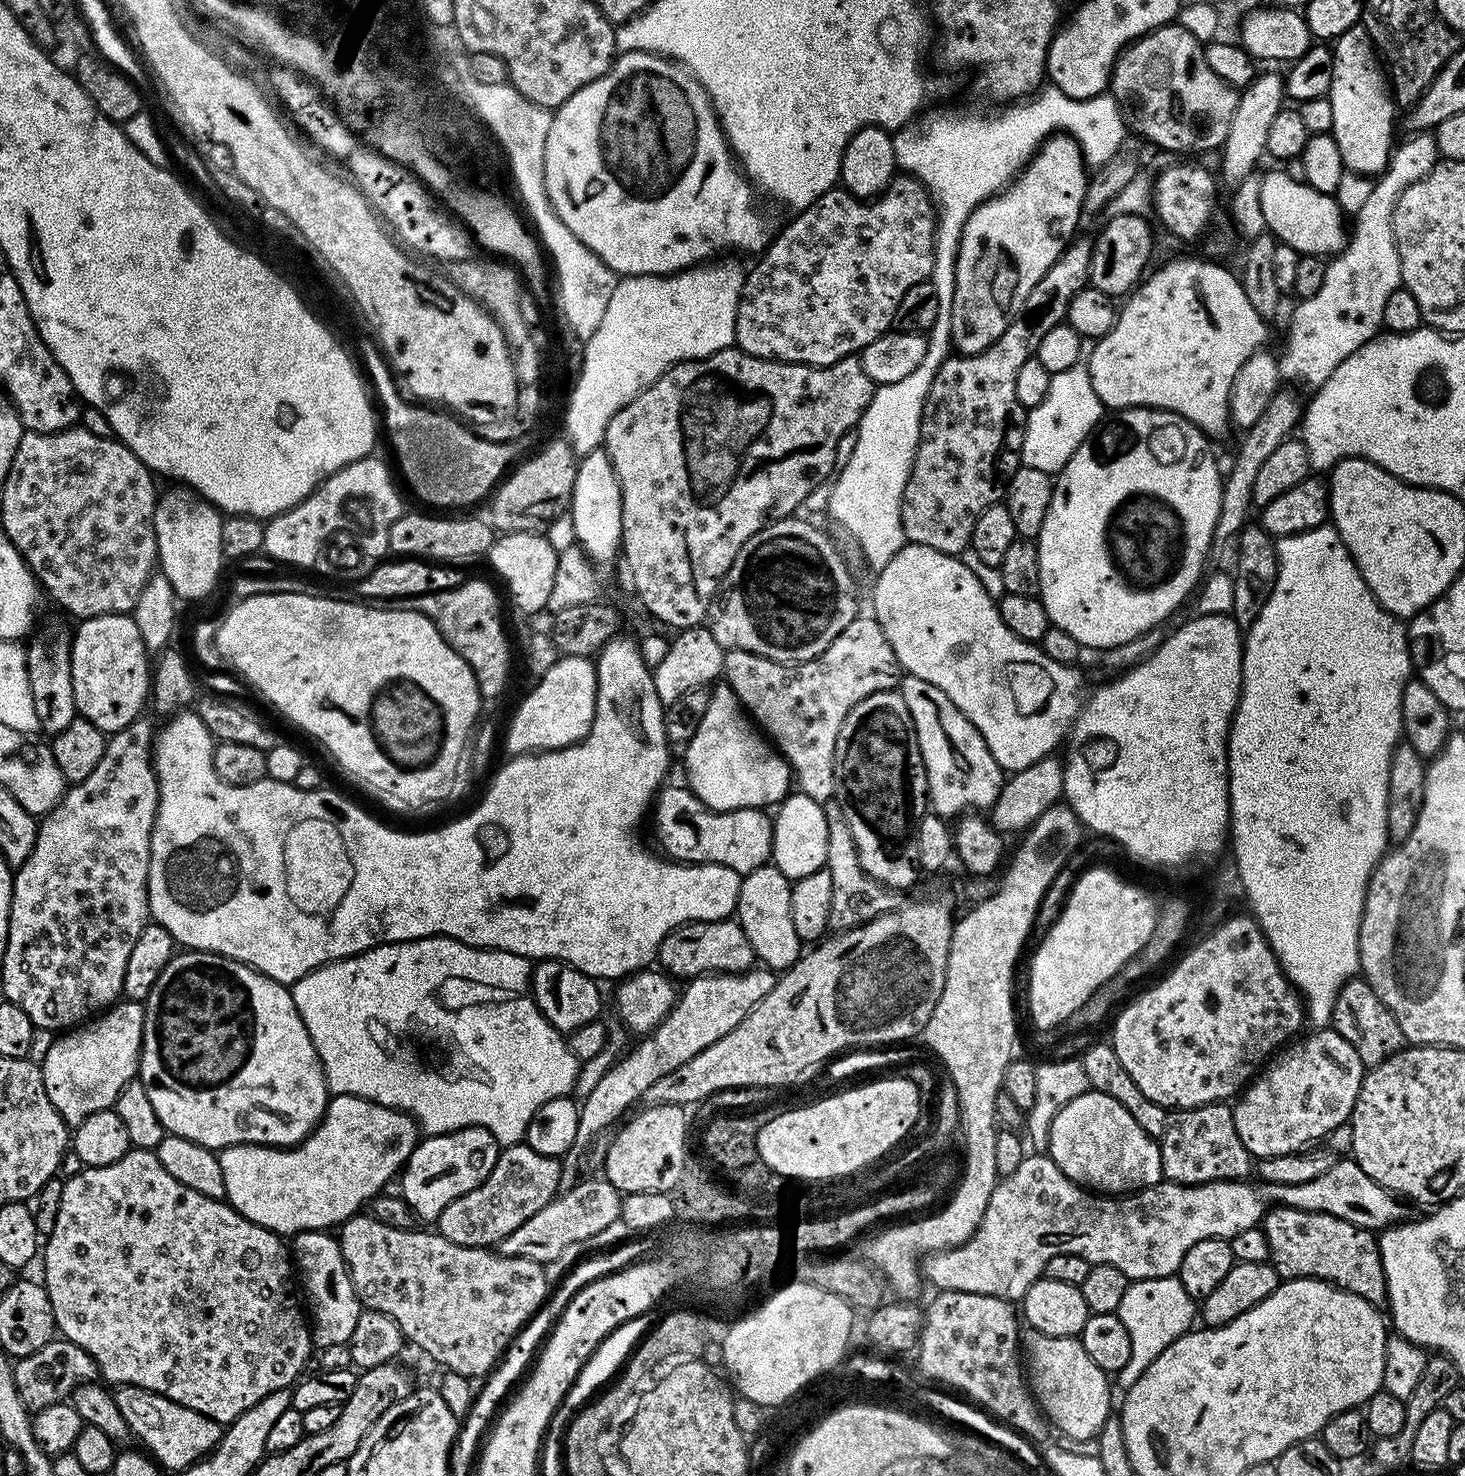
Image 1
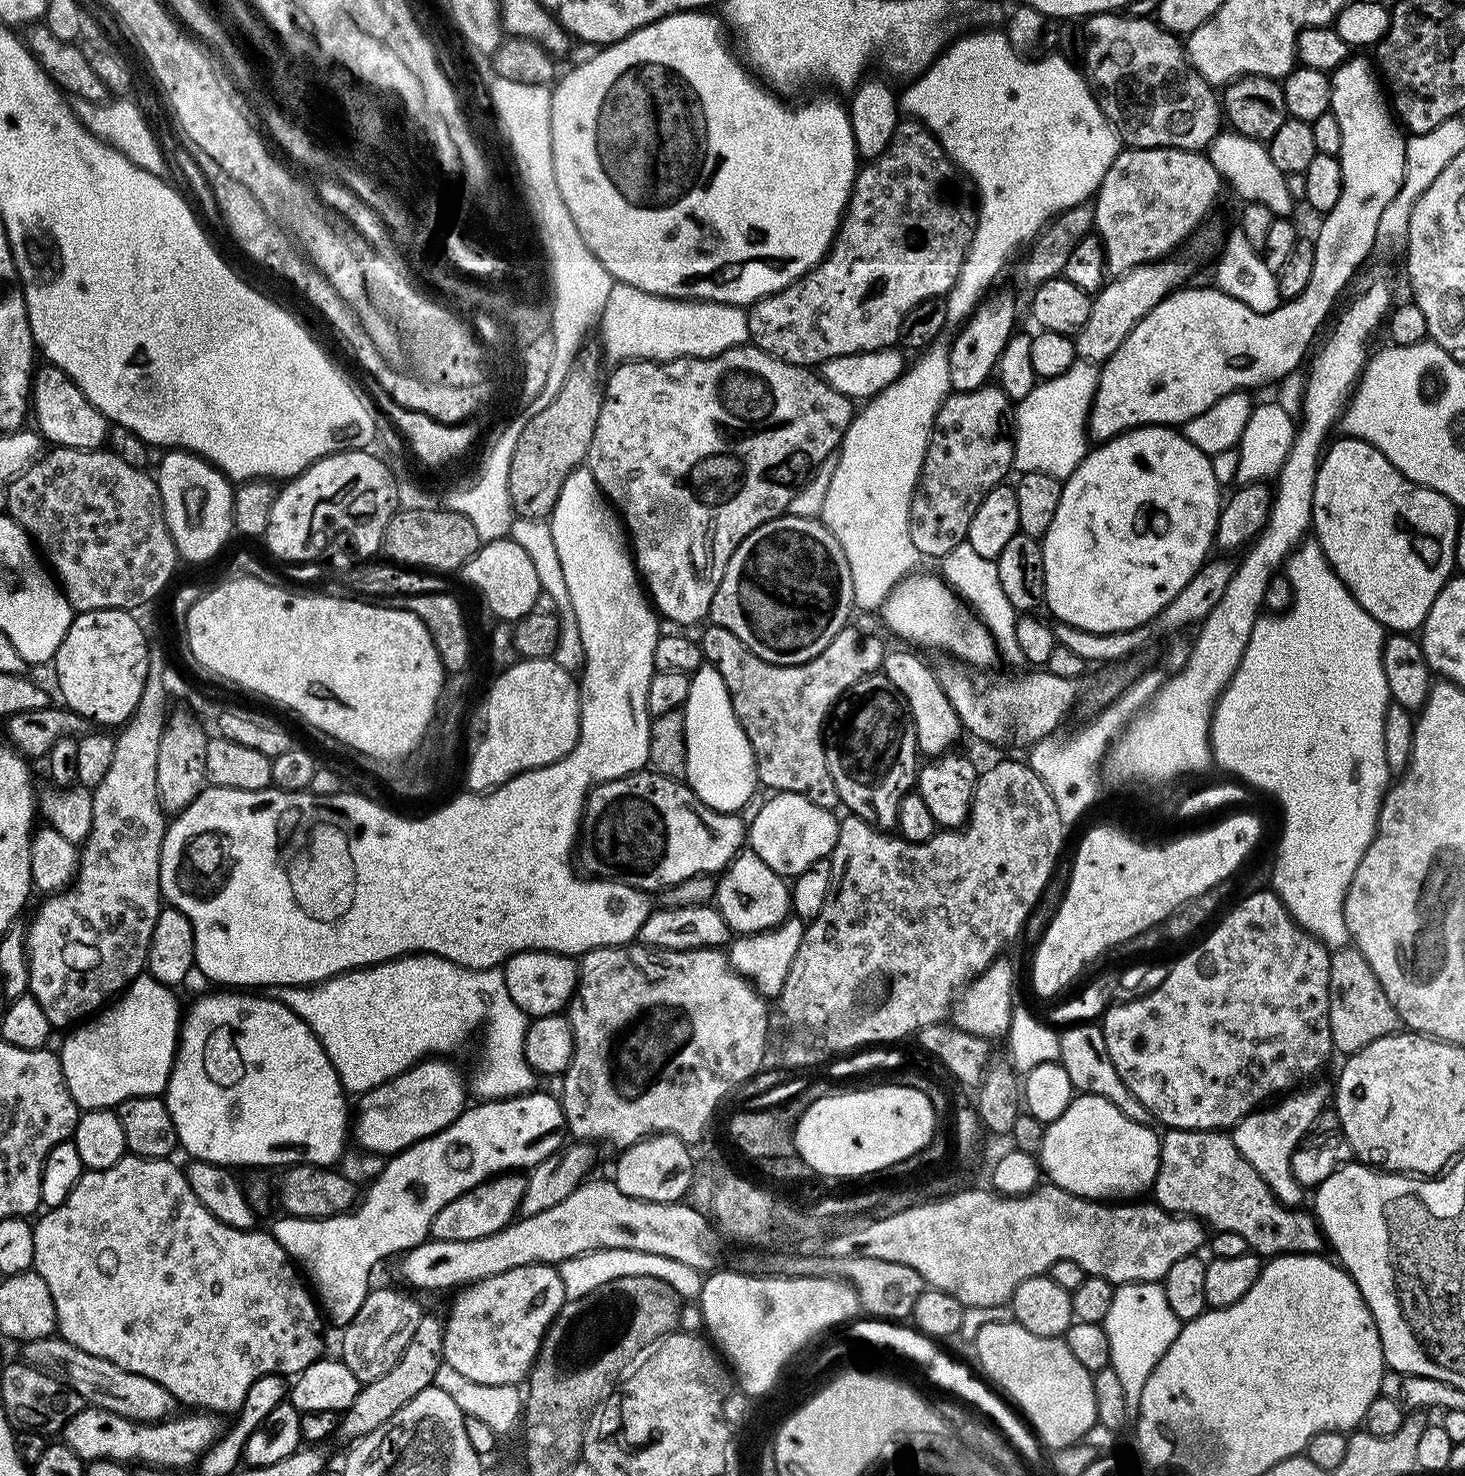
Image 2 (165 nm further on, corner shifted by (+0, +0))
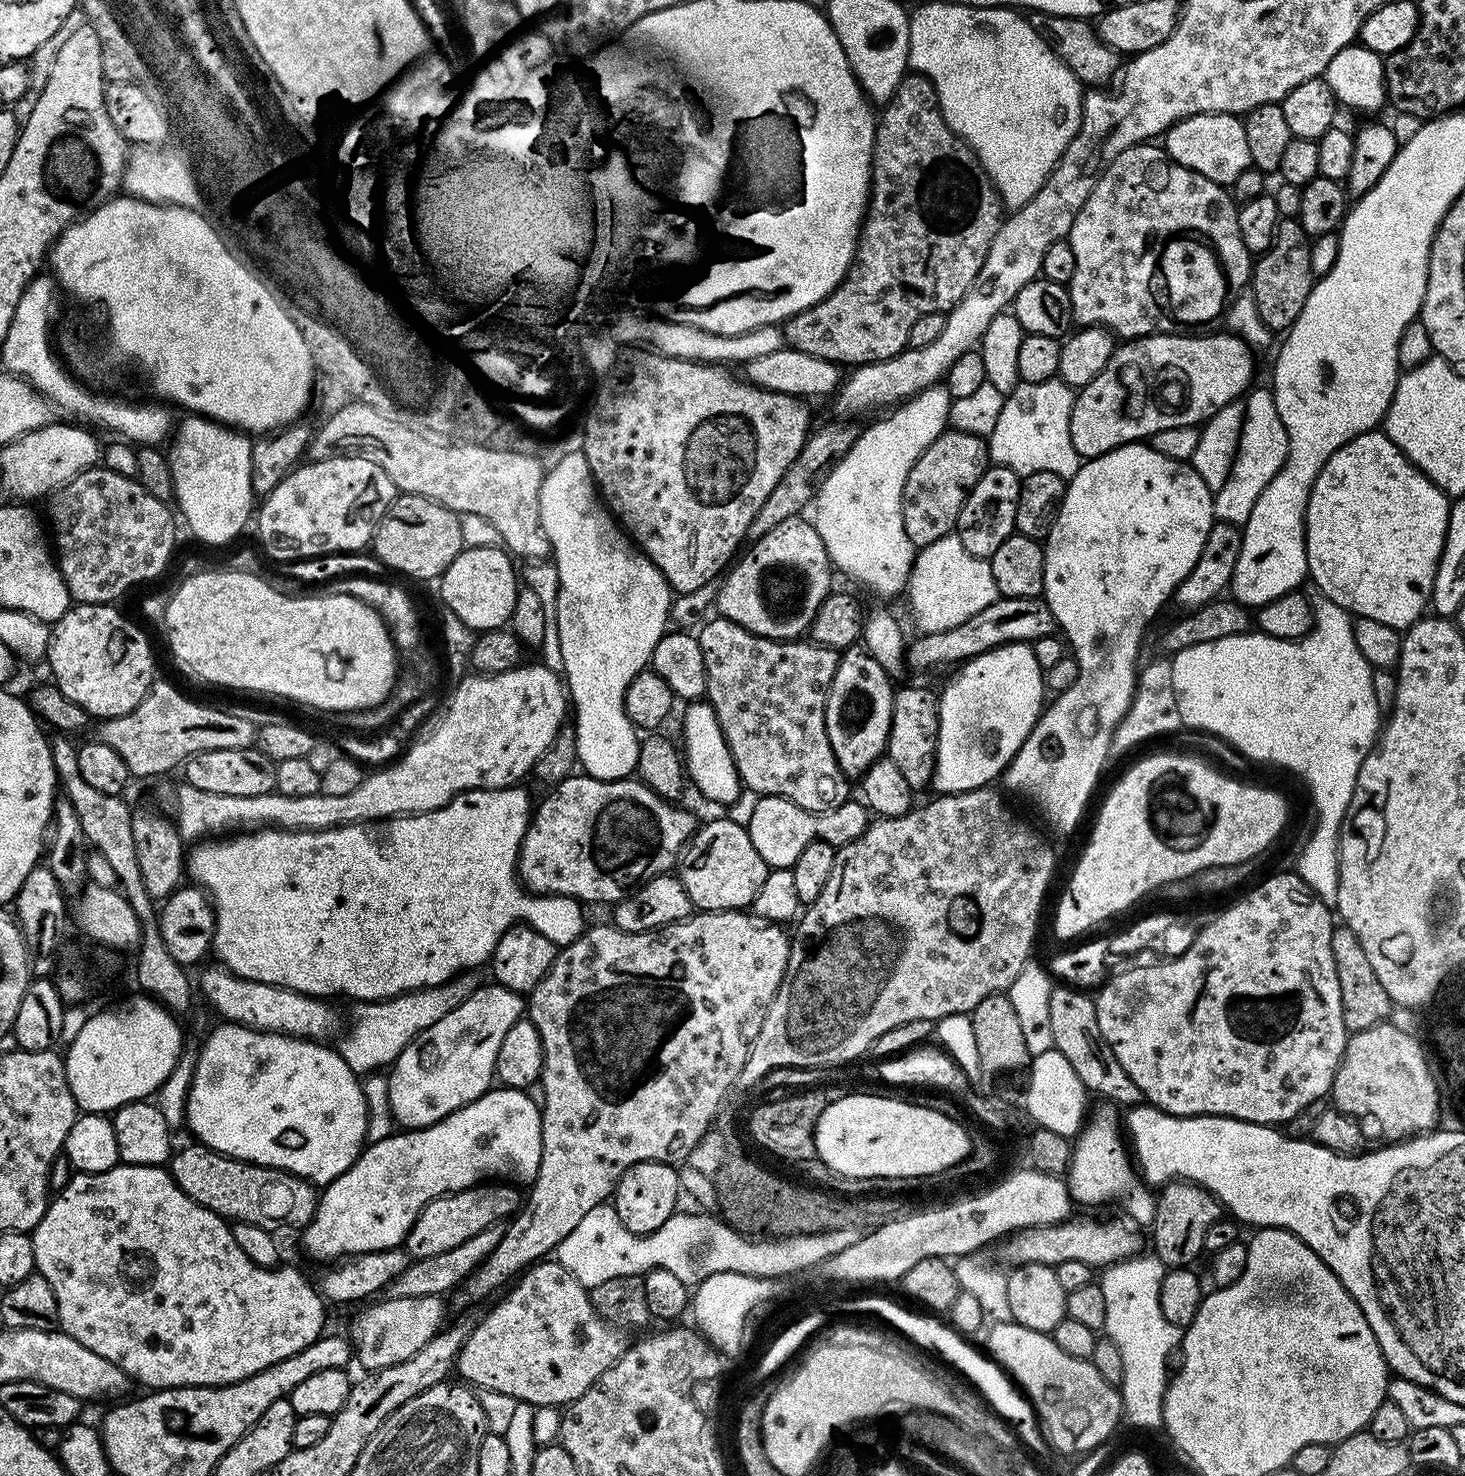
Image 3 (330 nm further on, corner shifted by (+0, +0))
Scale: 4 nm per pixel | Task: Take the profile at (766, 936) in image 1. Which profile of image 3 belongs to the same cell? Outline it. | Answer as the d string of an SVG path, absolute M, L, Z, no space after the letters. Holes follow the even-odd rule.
M721 818L709 824L701 823L683 849L678 861L678 875L686 894L690 894L693 909L701 912L734 912L747 909L748 904L757 903L756 895L766 882L770 869L768 863L754 850L754 842L750 842L747 827L736 825L732 820Z

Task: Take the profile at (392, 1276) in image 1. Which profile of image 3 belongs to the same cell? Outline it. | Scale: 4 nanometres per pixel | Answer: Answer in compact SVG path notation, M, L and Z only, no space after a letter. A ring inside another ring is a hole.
M537 1262L531 1265L495 1301L497 1304L481 1318L480 1325L477 1323L473 1327L468 1341L460 1348L458 1376L460 1372L461 1381L480 1390L488 1389L508 1394L517 1402L524 1401L533 1406L567 1406L572 1401L582 1398L586 1390L596 1385L601 1374L619 1360L626 1347L626 1339L624 1340L623 1336L625 1333L616 1325L605 1323L601 1319L591 1302L589 1289L584 1288L574 1274L568 1273L557 1262L548 1263ZM603 1328L604 1348L592 1348L596 1344L596 1335Z

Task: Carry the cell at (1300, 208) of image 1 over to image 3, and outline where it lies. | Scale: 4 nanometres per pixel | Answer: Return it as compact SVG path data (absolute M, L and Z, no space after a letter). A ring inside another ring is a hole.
M1207 112L1178 120L1164 133L1162 147L1170 159L1225 186L1234 183L1252 164L1244 121L1236 114Z

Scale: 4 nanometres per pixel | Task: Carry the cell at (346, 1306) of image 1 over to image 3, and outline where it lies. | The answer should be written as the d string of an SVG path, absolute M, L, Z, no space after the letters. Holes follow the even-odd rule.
M496 1086L485 1092L484 1095L479 1096L477 1100L469 1100L466 1106L462 1106L454 1114L443 1116L437 1124L430 1124L426 1128L400 1130L391 1136L383 1138L382 1141L369 1143L361 1151L360 1157L339 1178L332 1180L319 1193L314 1218L302 1232L302 1235L304 1235L305 1250L316 1260L332 1260L328 1262L336 1262L341 1257L351 1258L353 1256L361 1256L363 1252L381 1252L387 1248L398 1248L407 1241L408 1232L414 1226L418 1214L431 1200L437 1200L439 1196L446 1196L449 1192L461 1192L464 1188L475 1188L477 1184L491 1181L493 1178L507 1178L512 1182L520 1182L516 1180L525 1180L525 1182L535 1180L538 1174L538 1166L542 1162L542 1122L540 1121L542 1108L537 1101L535 1104L528 1095L529 1093L527 1091L518 1088Z

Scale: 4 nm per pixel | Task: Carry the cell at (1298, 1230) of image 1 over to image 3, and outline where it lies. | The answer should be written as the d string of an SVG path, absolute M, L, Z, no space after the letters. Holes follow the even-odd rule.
M1169 1182L1159 1189L1156 1196L1151 1251L1163 1263L1165 1269L1192 1268L1195 1260L1204 1252L1206 1230L1221 1219L1222 1205L1212 1193L1197 1184L1187 1182Z

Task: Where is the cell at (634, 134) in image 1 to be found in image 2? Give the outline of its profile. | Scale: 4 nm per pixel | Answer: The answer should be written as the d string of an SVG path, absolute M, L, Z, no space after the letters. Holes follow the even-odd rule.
M693 10L663 16L645 28L637 28L618 43L601 47L597 56L582 61L577 68L570 69L565 76L563 73L555 81L550 106L554 178L558 178L562 202L566 202L566 210L570 210L574 226L578 226L578 234L582 234L586 246L590 246L598 262L606 266L613 281L629 284L640 292L668 296L672 300L691 298L711 300L714 304L751 306L755 300L774 294L795 280L802 279L823 260L832 247L836 231L840 229L844 207L848 205L852 183L856 181L858 157L854 130L848 109L843 103L840 105L828 96L816 96L809 104L800 104L797 108L783 104L780 101L783 99L765 87L745 67L741 57L737 53L736 57L728 49L724 41L725 25L719 15L716 17L712 14L708 10Z

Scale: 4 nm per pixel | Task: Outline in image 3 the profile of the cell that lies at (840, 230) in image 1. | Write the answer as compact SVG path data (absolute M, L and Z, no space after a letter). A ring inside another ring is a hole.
M909 71L902 78L902 82L898 82L898 90L892 95L892 99L883 105L881 112L884 113L879 113L876 122L876 141L872 147L872 190L868 198L868 210L860 229L860 243L856 245L856 257L853 258L848 273L844 275L844 281L829 296L822 298L822 302L802 310L796 316L791 316L782 325L784 342L787 347L841 366L877 364L894 358L908 347L910 326L914 326L914 322L918 322L918 318L922 318L922 314L931 312L947 314L964 297L966 290L970 290L970 282L974 282L974 278L978 278L978 270L982 270L982 262L986 262L990 242L994 242L994 236L998 234L1006 216L1005 205L1002 203L996 187L992 185L988 171L980 165L980 160L973 154L972 147L954 130L950 130L950 126L944 121L935 87L930 78L920 72Z

